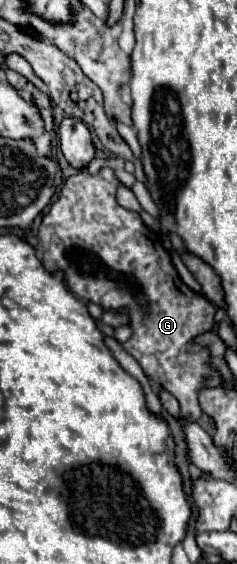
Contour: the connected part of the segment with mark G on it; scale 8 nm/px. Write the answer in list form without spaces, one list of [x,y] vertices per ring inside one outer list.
[[[65,118],[59,124],[59,140],[61,140],[61,152],[65,160],[79,172],[65,180],[59,200],[43,216],[43,236],[39,226],[39,238],[43,240],[43,266],[49,272],[63,270],[69,290],[81,300],[95,302],[103,308],[113,308],[113,310],[127,308],[133,336],[123,344],[123,348],[141,364],[141,368],[149,378],[153,378],[155,382],[161,380],[159,384],[179,400],[181,416],[185,416],[187,420],[199,420],[203,414],[197,402],[199,390],[207,386],[219,386],[221,378],[211,366],[207,366],[207,360],[209,360],[207,350],[193,344],[191,338],[213,328],[215,306],[207,302],[203,296],[189,290],[181,282],[177,270],[171,264],[169,252],[161,244],[161,238],[149,232],[149,228],[141,222],[141,216],[137,212],[131,212],[119,206],[115,198],[119,180],[113,174],[113,170],[101,168],[97,174],[89,174],[83,170],[95,158],[95,146],[91,142],[89,128],[77,118]]]

